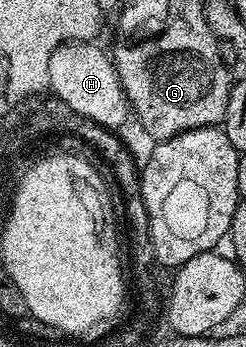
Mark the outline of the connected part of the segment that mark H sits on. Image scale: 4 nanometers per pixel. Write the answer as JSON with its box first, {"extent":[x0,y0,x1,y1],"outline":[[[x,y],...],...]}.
{"extent":[48,41,131,129],"outline":[[[74,41],[57,47],[49,62],[48,90],[75,113],[95,121],[100,127],[120,129],[131,119],[131,108],[121,90],[121,78],[113,67],[110,52],[97,45],[93,41]]]}

